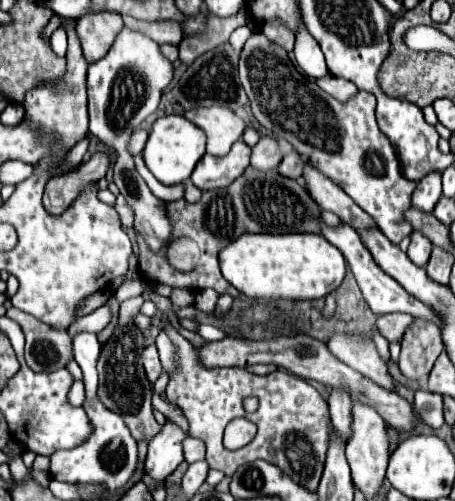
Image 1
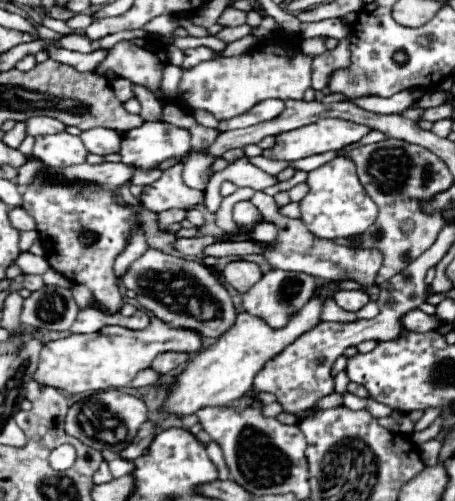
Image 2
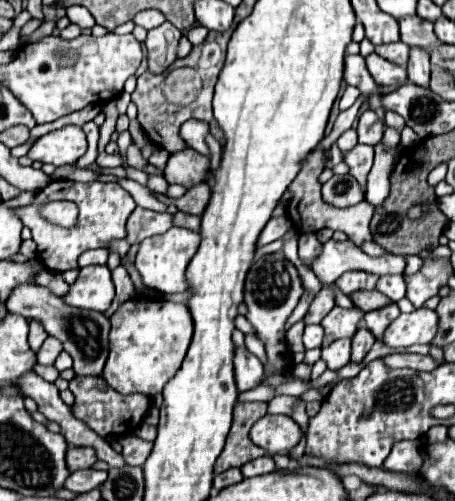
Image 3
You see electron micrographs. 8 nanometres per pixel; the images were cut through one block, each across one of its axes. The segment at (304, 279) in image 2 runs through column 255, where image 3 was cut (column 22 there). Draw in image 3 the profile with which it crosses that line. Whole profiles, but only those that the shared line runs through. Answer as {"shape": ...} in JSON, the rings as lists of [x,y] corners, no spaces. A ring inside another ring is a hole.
{"shape":[[[20,284],[12,290],[8,304],[6,304],[10,314],[20,314],[28,320],[38,320],[44,324],[48,336],[58,338],[64,344],[64,350],[74,358],[74,372],[78,376],[100,376],[106,358],[108,358],[108,348],[110,348],[110,318],[104,316],[102,312],[88,312],[80,308],[68,306],[60,296],[54,296],[48,288],[36,286],[36,284]],[[88,368],[88,370],[82,370]]]}

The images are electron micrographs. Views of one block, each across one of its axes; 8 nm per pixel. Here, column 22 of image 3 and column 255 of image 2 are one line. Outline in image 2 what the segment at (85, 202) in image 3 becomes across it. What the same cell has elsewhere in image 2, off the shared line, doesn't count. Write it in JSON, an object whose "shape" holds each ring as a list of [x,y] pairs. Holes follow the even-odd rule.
{"shape":[[[244,200],[244,202],[235,204],[233,208],[233,219],[240,226],[252,226],[252,224],[256,224],[256,222],[262,220],[258,208],[250,200]]]}

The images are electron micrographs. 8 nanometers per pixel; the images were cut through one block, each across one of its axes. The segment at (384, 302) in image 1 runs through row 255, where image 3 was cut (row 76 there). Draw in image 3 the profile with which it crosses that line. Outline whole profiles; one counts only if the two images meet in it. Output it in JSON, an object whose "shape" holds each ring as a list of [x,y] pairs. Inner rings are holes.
{"shape":[[[346,54],[344,56],[344,82],[348,86],[356,86],[364,94],[376,92],[380,88],[372,80],[370,72],[366,70],[366,62],[364,62],[364,58],[360,54]]]}

